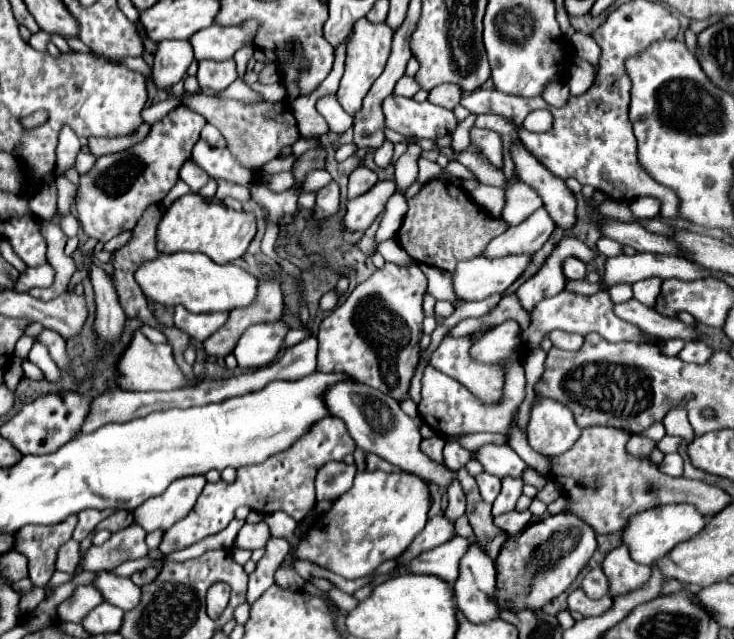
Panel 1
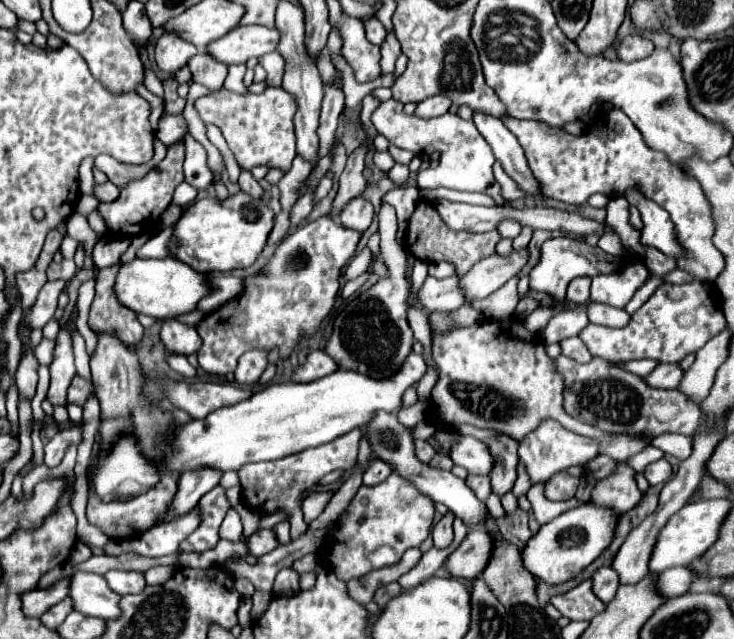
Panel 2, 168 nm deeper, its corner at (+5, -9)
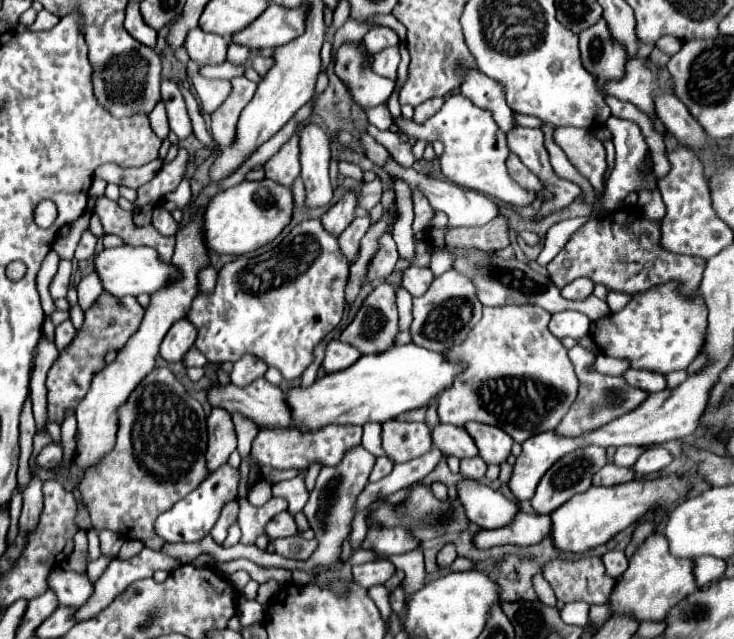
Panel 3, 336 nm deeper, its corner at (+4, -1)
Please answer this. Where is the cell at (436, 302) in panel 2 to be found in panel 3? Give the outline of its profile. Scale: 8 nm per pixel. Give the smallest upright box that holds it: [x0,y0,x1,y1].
[402,266,434,296]

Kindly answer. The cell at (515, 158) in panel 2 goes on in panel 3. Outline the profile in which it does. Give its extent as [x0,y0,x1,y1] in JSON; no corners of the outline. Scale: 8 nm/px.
[460,70,514,134]

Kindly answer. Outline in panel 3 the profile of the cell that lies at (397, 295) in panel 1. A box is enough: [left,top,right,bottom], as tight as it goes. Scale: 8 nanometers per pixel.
[340,282,398,354]

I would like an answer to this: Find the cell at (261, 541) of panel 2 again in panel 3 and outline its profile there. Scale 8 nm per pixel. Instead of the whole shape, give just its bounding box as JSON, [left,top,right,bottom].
[266,512,296,538]

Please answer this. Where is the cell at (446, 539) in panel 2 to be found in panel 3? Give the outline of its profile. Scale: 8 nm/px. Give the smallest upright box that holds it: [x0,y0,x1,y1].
[438,542,456,566]

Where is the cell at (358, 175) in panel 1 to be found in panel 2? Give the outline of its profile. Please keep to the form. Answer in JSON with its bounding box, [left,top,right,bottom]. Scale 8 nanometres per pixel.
[339,196,373,232]

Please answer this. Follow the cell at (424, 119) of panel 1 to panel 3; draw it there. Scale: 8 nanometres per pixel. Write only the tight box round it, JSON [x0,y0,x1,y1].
[392,94,536,206]

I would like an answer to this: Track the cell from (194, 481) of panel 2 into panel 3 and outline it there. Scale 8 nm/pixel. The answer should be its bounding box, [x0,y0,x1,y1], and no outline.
[206,408,236,474]

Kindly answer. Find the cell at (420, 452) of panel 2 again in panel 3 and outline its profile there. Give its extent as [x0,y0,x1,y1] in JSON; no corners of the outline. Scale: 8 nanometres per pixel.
[382,422,432,462]

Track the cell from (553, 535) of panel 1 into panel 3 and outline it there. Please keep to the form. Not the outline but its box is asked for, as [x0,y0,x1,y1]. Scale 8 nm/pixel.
[550,474,700,554]

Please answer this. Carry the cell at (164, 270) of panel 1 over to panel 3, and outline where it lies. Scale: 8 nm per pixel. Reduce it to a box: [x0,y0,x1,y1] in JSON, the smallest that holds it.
[94,246,182,298]

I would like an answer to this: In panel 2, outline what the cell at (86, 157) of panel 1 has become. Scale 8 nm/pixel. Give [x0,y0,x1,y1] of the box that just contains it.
[95,182,119,202]

